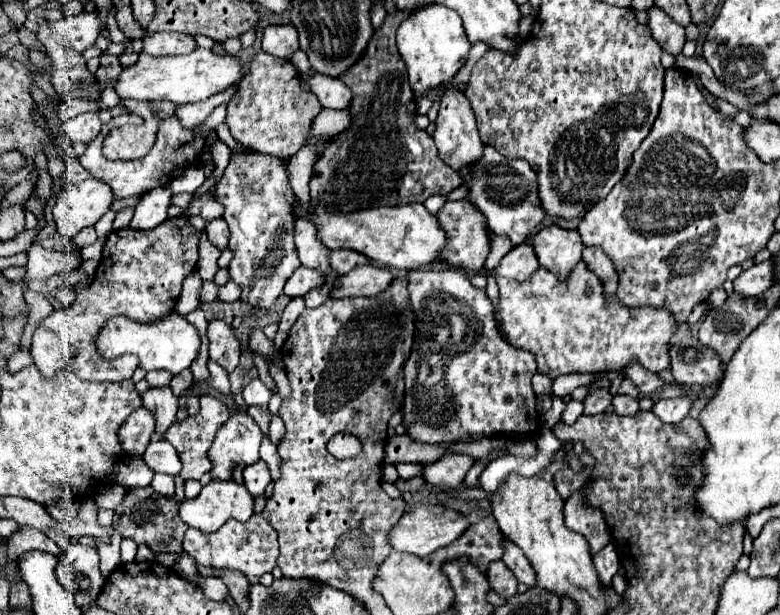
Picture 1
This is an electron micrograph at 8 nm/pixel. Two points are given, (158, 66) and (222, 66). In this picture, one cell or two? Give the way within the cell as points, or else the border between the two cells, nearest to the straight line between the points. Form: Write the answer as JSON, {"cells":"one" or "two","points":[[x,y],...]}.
{"cells":"one","points":[[210,80]]}

